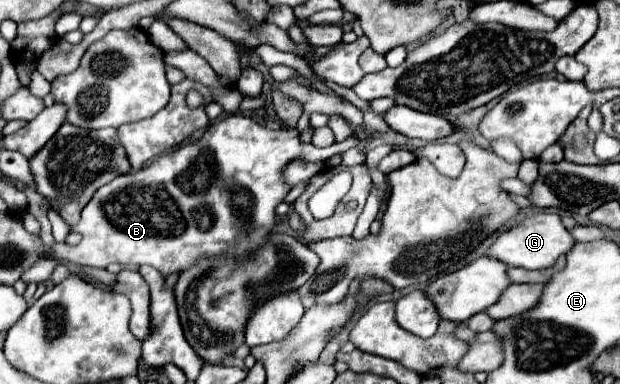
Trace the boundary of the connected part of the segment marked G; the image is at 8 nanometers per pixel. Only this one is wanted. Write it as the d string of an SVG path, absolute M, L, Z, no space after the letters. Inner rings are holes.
M538 213L530 215L512 229L498 235L498 239L486 249L486 257L500 259L510 267L524 267L524 269L546 269L552 267L558 255L564 255L574 245L574 239L560 223L560 217L554 213Z

